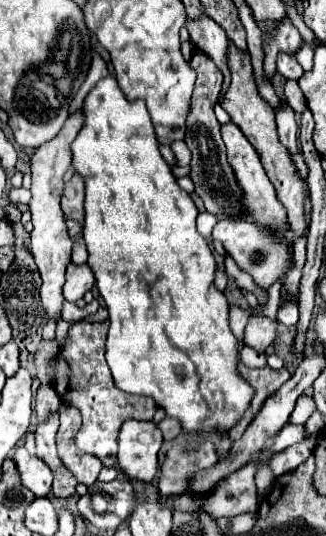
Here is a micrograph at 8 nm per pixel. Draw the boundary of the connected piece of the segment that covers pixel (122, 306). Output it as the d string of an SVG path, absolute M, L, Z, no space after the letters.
M101 79L97 81L97 85L89 91L89 95L83 101L83 127L79 129L77 139L71 145L71 153L73 153L73 169L77 175L81 175L83 183L85 183L85 223L83 223L83 239L87 243L87 251L89 251L89 267L95 275L97 281L97 289L101 293L101 297L105 299L105 305L109 309L109 333L107 333L107 353L105 359L109 363L115 387L119 387L125 393L131 395L147 395L153 397L157 401L159 407L163 407L167 411L167 417L177 417L183 425L185 431L217 431L217 429L231 429L243 415L243 411L247 409L251 397L253 397L253 389L237 375L237 339L231 333L229 327L229 305L225 295L213 285L213 275L215 275L215 259L213 253L207 245L207 241L197 233L195 229L195 219L197 219L197 207L193 203L193 199L189 197L187 191L183 191L177 185L177 177L173 175L171 167L165 163L165 159L159 153L157 147L157 137L147 113L147 107L143 103L143 99L135 99L129 101L123 91L119 89L115 79Z

